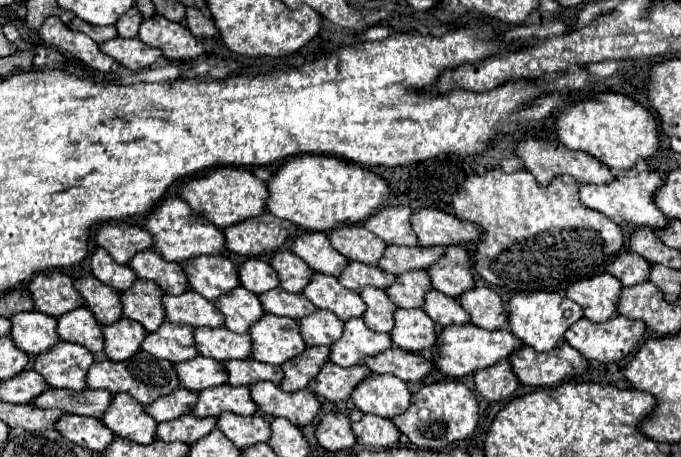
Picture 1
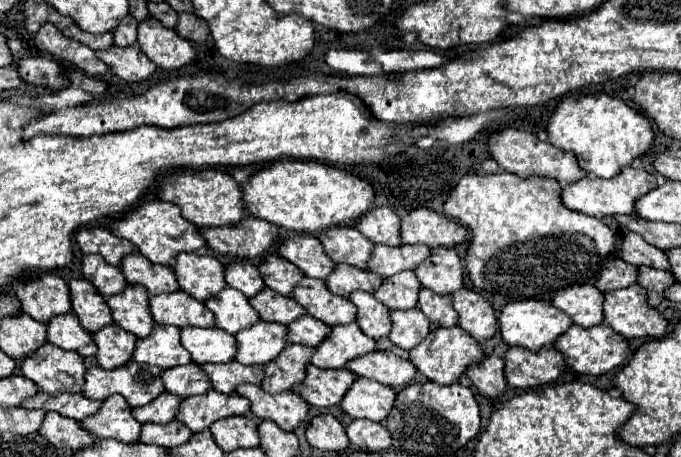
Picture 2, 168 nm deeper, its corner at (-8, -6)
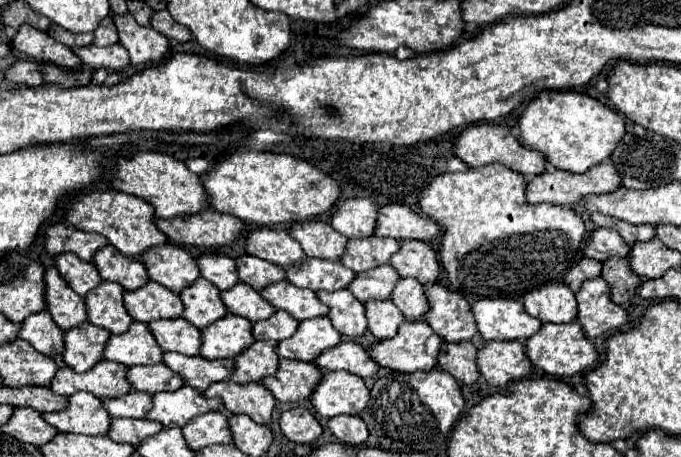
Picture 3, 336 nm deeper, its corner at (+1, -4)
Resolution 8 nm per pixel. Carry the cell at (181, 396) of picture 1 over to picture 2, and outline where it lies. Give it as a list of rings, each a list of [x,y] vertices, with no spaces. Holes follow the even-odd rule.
[[[161,392],[155,400],[151,400],[149,404],[145,406],[139,406],[139,408],[133,408],[131,414],[135,420],[139,420],[141,424],[143,422],[157,422],[157,424],[163,424],[163,422],[171,422],[175,418],[175,410],[179,410],[179,402],[181,398],[175,398],[175,394],[167,394],[167,392]]]

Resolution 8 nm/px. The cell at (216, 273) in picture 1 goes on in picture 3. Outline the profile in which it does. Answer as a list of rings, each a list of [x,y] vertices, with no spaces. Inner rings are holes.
[[[164,244],[154,246],[142,254],[142,262],[148,268],[150,280],[166,286],[168,290],[180,294],[184,288],[200,278],[200,268],[192,254],[184,248]]]

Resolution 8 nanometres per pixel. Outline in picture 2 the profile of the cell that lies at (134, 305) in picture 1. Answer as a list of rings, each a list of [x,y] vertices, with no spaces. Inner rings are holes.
[[[127,286],[123,292],[107,298],[113,322],[137,338],[145,338],[155,326],[155,322],[151,322],[147,302],[149,294],[143,286]]]

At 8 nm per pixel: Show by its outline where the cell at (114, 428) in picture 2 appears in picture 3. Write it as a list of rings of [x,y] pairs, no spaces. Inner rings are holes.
[[[76,392],[74,396],[68,398],[68,408],[62,412],[54,412],[54,414],[44,414],[44,420],[50,422],[54,428],[88,428],[88,430],[60,430],[60,432],[86,432],[90,436],[106,436],[106,432],[110,432],[110,424],[112,418],[106,412],[106,408],[102,406],[100,398],[94,398],[90,392]]]

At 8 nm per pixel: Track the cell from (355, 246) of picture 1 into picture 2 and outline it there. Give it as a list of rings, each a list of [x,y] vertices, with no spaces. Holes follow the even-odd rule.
[[[335,226],[335,228],[323,230],[317,238],[323,244],[325,254],[335,264],[351,264],[357,268],[367,266],[373,244],[367,238],[363,238],[359,230],[349,228],[349,226]]]

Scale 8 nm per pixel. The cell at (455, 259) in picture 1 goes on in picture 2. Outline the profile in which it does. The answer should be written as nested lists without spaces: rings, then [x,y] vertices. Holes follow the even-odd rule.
[[[433,248],[431,256],[415,268],[421,286],[437,292],[451,294],[463,286],[463,266],[455,248]]]

